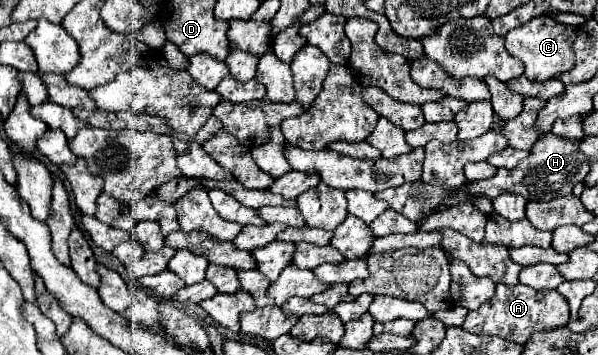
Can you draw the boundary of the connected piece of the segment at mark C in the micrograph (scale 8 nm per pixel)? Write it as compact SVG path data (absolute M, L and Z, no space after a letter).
M535 17L529 23L509 31L505 35L505 47L513 57L521 59L527 79L547 81L559 73L573 69L573 65L575 65L575 55L573 55L575 31L577 31L575 27L563 25L563 23L555 21L553 17Z

